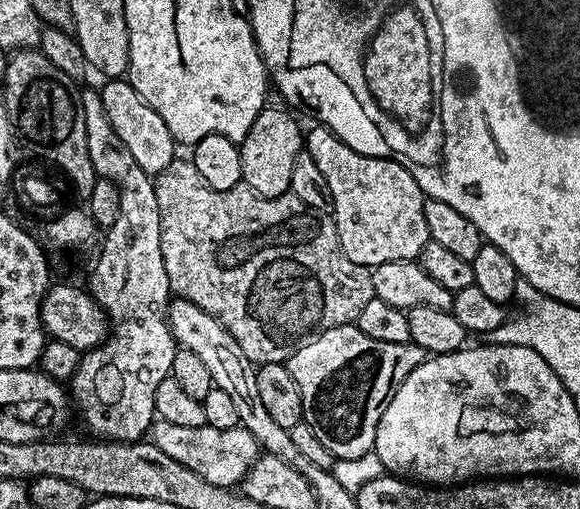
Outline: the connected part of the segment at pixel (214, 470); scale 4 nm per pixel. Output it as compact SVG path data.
M155 418L152 424L152 442L156 445L156 449L161 449L168 457L180 461L180 465L188 465L192 473L200 473L204 481L221 487L241 484L242 478L248 473L250 466L258 460L260 454L256 437L241 425L232 429L207 426L188 429L184 425Z

